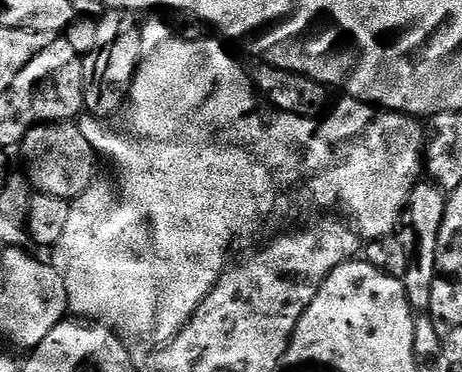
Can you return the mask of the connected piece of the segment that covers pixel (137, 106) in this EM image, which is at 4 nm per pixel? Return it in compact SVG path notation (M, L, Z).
M157 16L146 18L149 19L141 22L141 63L137 66L137 75L133 78L124 106L112 118L85 116L79 122L83 136L87 139L87 144L91 144L93 153L98 159L105 161L106 158L113 165L113 175L110 178L98 177L89 185L87 192L70 201L71 213L63 231L63 240L51 248L51 263L62 276L64 287L67 288L70 311L78 319L106 326L134 356L149 354L152 350L157 352L168 345L189 323L199 304L203 304L205 297L217 287L217 281L225 275L231 262L229 249L233 246L233 237L236 234L259 233L272 220L273 214L277 218L287 217L293 210L293 197L300 190L302 196L309 198L310 204L318 206L321 212L336 211L333 209L338 206L342 210L340 213L348 219L362 239L390 237L396 231L393 229L398 229L407 200L422 177L427 141L426 127L418 119L407 114L382 112L378 107L370 106L368 102L359 102L356 98L348 96L342 97L342 102L338 106L336 103L322 118L304 118L298 114L273 112L270 113L268 122L257 111L259 98L255 93L250 71L245 71L224 50L226 47L216 37L206 36L198 42L188 42L173 33L173 27L168 21L160 22Z

